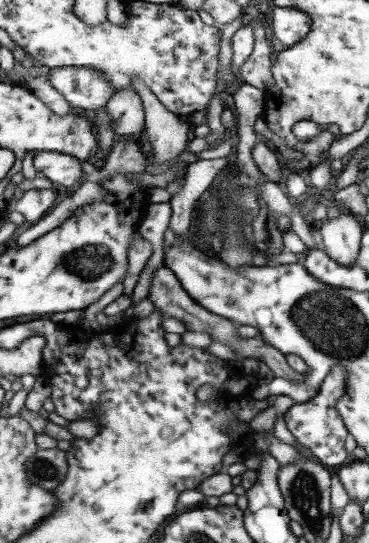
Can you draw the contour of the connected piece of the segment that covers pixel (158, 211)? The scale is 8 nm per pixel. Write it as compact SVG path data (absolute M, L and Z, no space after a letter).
M155 203L149 207L149 213L143 217L141 225L139 225L139 233L143 239L147 239L153 245L153 257L149 257L145 269L139 275L139 281L131 293L131 301L133 305L145 301L149 297L149 287L151 287L151 279L153 273L165 267L165 235L171 229L171 215L173 215L173 207L171 203Z

